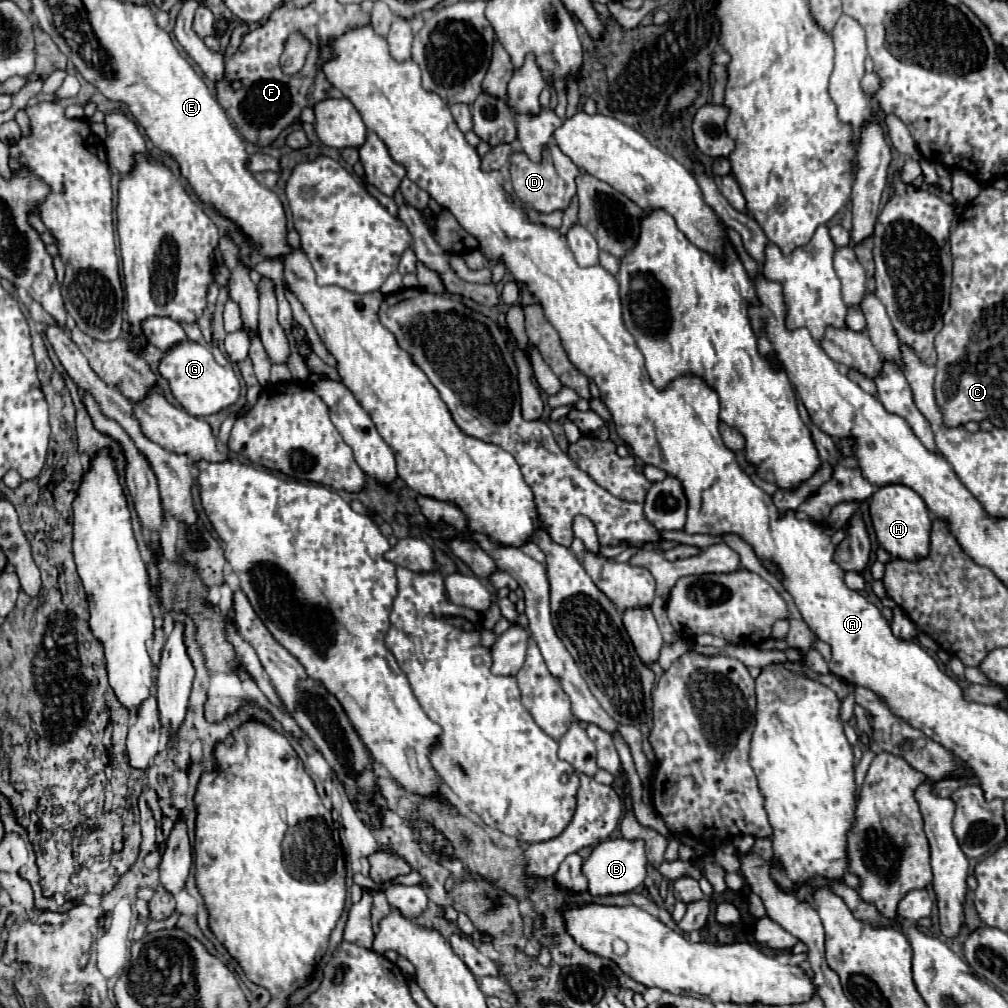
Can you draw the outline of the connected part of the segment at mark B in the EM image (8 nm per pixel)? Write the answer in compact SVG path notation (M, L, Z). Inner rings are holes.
M609 838L597 844L591 856L583 864L583 872L589 880L589 892L593 896L601 894L623 894L635 890L647 876L647 856L643 840L627 840L627 838Z

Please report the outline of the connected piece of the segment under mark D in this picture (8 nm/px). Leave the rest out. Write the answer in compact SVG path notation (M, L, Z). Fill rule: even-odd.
M549 142L543 148L541 162L531 162L523 150L517 150L511 154L511 184L513 194L519 202L549 214L555 210L565 210L575 194L575 176L579 176L579 168L571 162L569 156L565 156L555 142Z

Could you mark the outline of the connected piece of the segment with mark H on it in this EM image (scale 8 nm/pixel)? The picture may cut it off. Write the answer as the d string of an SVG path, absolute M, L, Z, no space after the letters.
M887 484L875 490L869 498L869 512L879 544L893 556L903 560L919 560L929 554L931 518L923 498L903 484Z

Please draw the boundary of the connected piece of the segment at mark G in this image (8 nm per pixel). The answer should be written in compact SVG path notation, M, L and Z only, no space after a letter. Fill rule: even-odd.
M193 340L177 342L167 350L159 360L159 374L169 382L169 388L175 400L191 414L191 416L209 416L215 414L239 398L239 380L231 368L223 368L215 362L211 350Z

